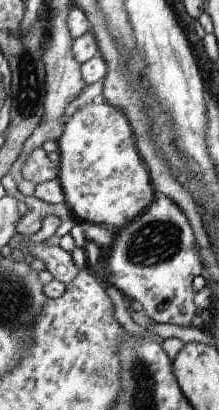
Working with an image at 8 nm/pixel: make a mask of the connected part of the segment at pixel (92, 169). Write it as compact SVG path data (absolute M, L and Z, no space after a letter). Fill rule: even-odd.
M106 101L81 106L64 124L57 142L61 157L57 180L76 220L121 230L152 204L155 191L149 168L136 148L132 127L119 108Z

